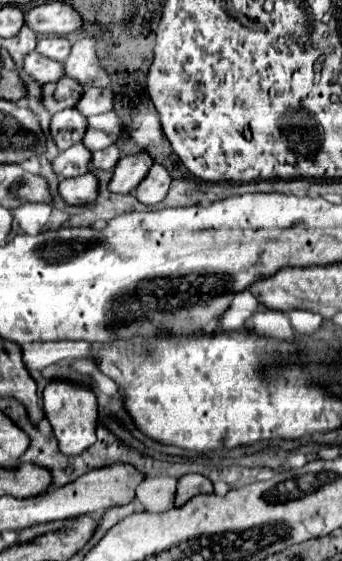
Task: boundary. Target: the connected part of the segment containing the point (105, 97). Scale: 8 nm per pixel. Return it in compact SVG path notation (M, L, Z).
M87 88L77 104L77 110L85 116L103 114L115 108L115 94L111 88Z

